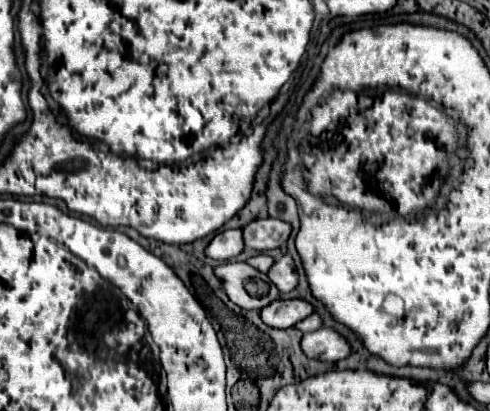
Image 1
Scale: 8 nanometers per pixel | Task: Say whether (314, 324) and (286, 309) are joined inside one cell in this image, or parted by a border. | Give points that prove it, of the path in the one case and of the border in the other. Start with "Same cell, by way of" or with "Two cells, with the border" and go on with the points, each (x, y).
Two cells, with the border (295, 327), (295, 325), (298, 322), (301, 322), (302, 320), (304, 320), (304, 318), (307, 318), (308, 316), (310, 316), (310, 314), (314, 313)

